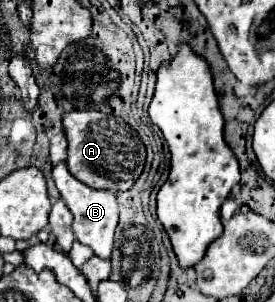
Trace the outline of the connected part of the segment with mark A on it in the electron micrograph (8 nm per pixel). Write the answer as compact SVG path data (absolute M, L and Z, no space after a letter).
M73 111L63 117L65 135L69 141L67 165L73 177L95 189L127 191L139 179L145 167L145 145L137 131L121 117L99 111Z

